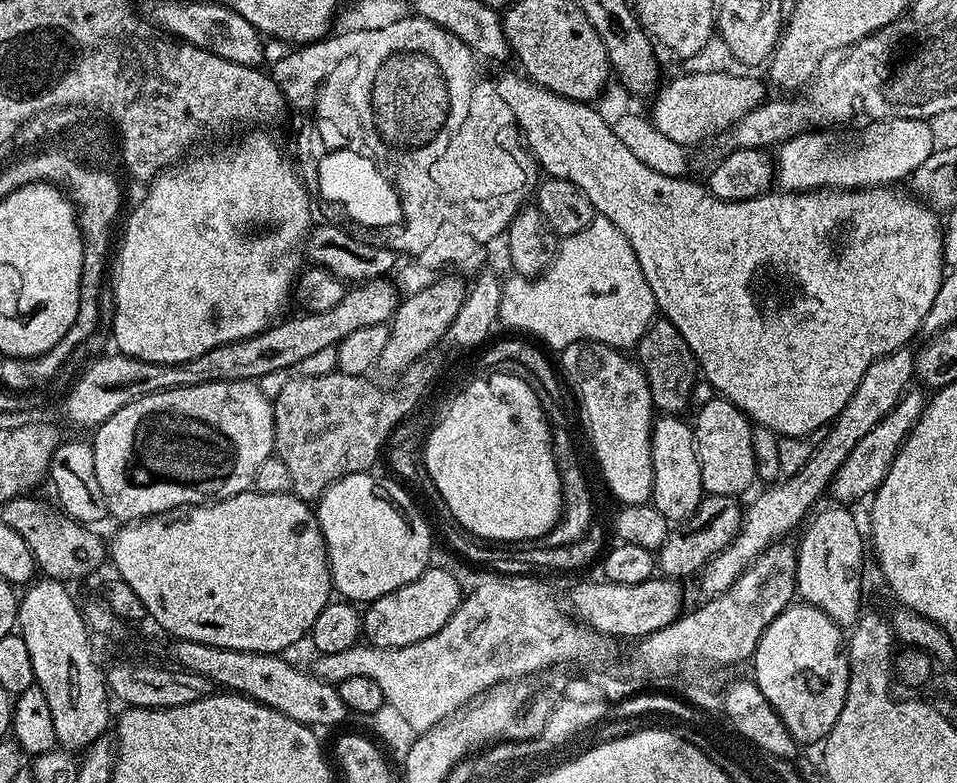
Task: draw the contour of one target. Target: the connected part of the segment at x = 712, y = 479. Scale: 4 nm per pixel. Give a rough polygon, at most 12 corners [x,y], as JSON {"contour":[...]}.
{"contour":[[728,400],[696,412],[702,486],[739,497],[757,483],[753,425]]}

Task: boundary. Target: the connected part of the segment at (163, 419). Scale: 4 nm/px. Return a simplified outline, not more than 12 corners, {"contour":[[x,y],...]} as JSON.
{"contour":[[250,380],[122,406],[90,443],[108,516],[252,488],[275,446]]}

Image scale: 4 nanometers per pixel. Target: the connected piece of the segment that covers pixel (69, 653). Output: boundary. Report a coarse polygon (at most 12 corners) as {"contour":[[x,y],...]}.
{"contour":[[59,580],[18,600],[18,634],[61,749],[103,737],[110,693]]}

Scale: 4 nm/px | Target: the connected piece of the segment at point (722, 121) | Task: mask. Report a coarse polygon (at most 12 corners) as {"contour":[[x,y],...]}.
{"contour":[[688,72],[655,93],[651,122],[703,145],[765,103],[765,81]]}

